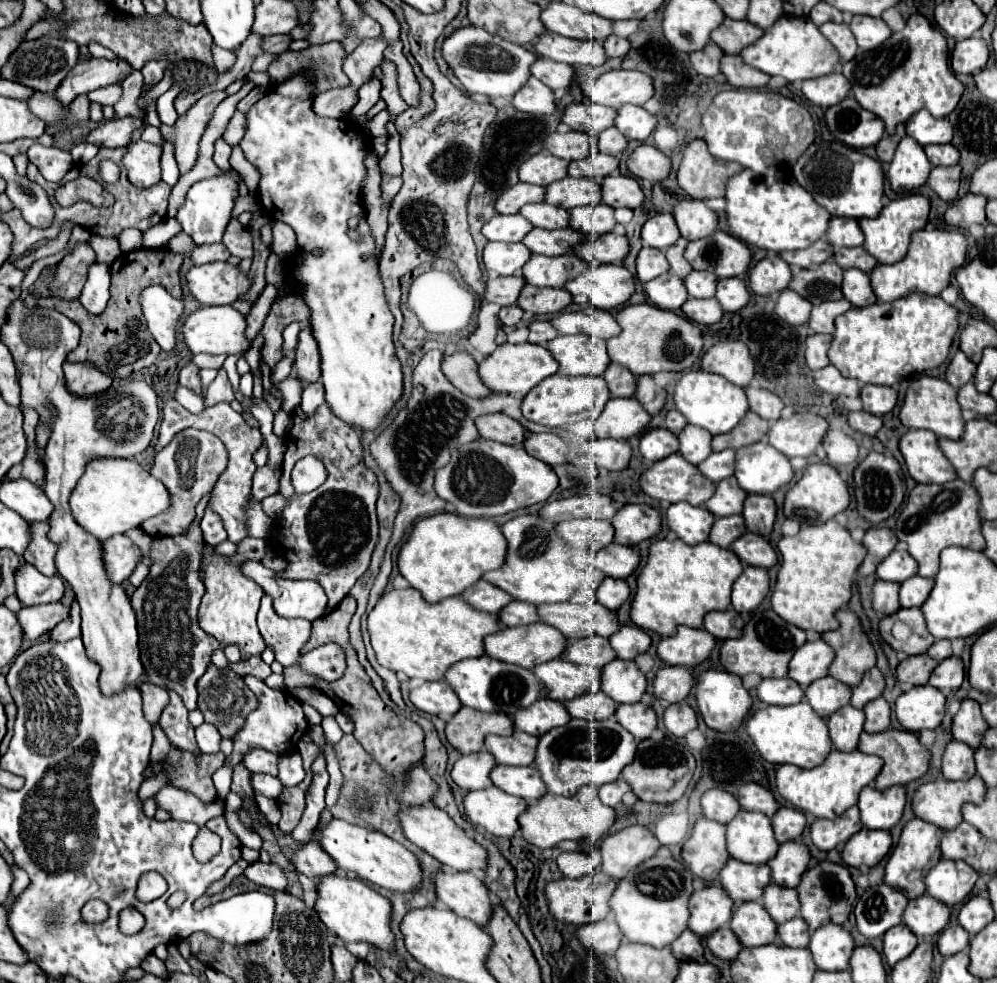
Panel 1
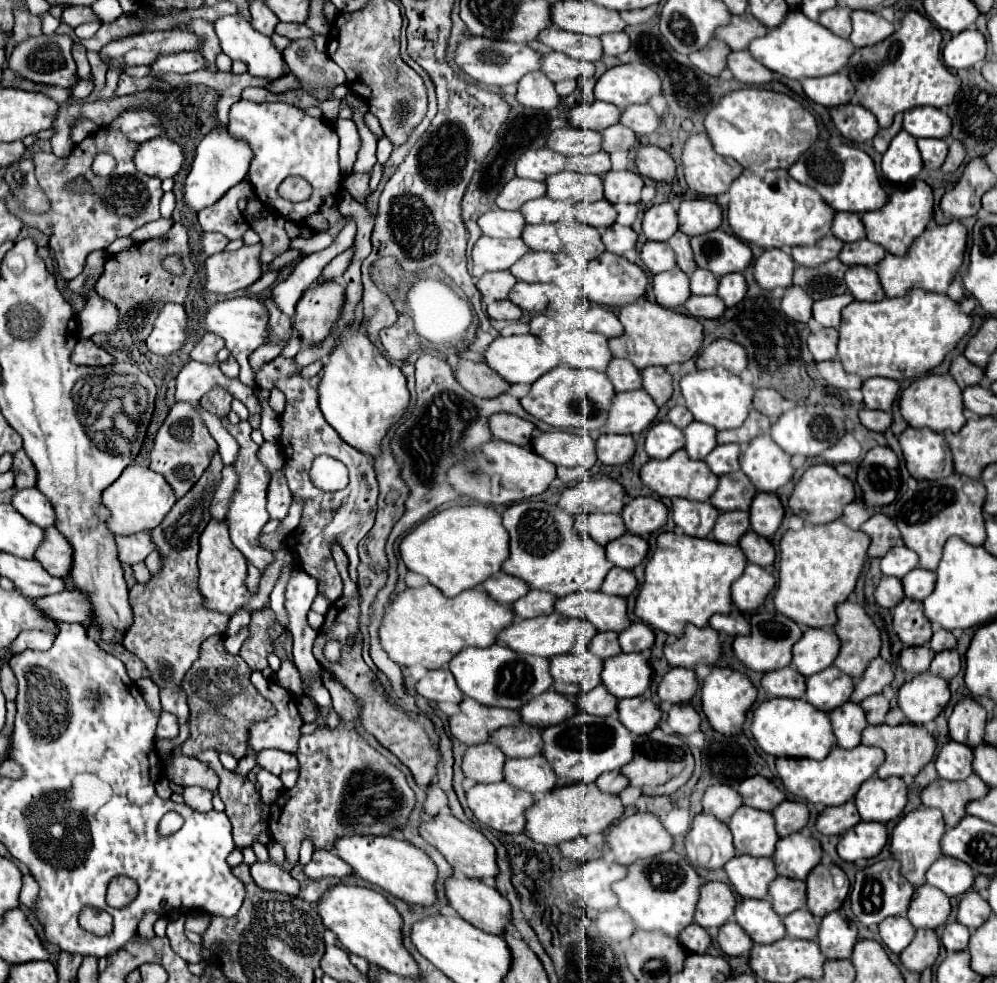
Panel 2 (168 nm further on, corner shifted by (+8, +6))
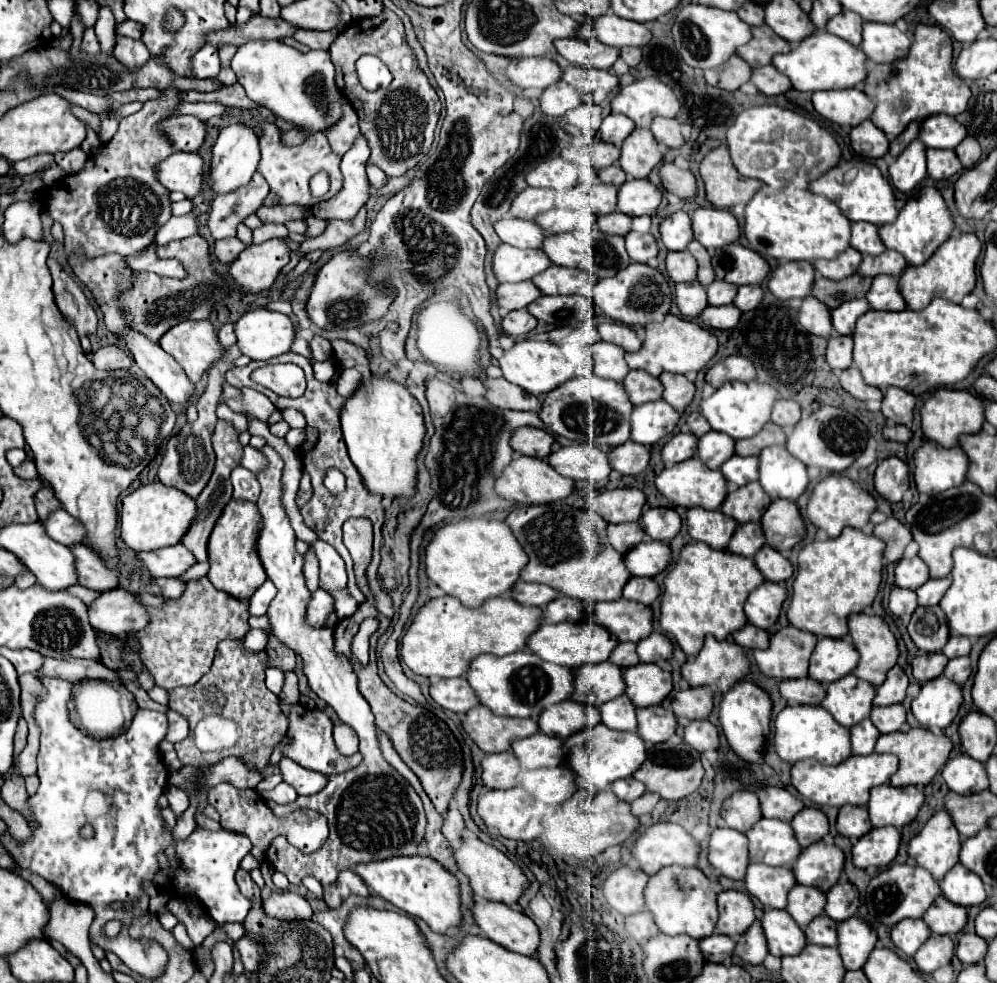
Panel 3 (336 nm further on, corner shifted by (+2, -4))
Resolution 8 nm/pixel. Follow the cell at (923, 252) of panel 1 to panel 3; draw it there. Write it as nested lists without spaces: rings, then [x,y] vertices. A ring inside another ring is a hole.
[[[955,233],[931,255],[931,259],[927,259],[927,263],[919,267],[907,267],[899,275],[899,293],[905,299],[907,307],[915,311],[923,309],[935,297],[961,303],[961,299],[975,287],[975,261],[979,253],[981,241],[973,233]]]

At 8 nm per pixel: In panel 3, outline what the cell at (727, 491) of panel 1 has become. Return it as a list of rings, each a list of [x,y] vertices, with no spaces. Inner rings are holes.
[[[753,481],[729,493],[721,505],[721,511],[741,525],[749,521],[759,521],[769,503],[771,503],[769,495],[765,495],[761,485]]]

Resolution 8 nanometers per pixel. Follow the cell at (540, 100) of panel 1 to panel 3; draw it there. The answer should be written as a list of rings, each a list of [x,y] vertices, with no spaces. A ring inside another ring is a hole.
[[[557,81],[555,85],[547,87],[539,97],[539,107],[549,117],[561,117],[565,111],[575,109],[581,103],[583,103],[583,95],[565,81]]]

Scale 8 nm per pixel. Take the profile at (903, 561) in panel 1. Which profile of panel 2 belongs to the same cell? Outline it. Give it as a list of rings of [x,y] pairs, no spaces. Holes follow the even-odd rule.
[[[905,545],[893,547],[885,557],[881,557],[881,571],[883,575],[893,575],[893,577],[903,577],[911,569],[919,565],[919,557],[915,551],[911,551]]]

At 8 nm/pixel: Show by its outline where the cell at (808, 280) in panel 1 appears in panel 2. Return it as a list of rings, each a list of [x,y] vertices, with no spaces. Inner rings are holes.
[[[831,259],[815,269],[797,267],[793,275],[793,283],[803,287],[813,299],[825,299],[833,295],[841,295],[847,291],[845,285],[845,271],[849,267],[843,265],[839,259]]]

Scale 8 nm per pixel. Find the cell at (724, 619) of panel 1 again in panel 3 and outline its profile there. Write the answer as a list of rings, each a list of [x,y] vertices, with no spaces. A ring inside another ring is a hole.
[[[745,625],[743,629],[733,631],[733,633],[731,633],[731,639],[733,639],[737,645],[745,647],[745,649],[765,649],[765,647],[769,647],[767,631],[757,629],[757,627],[753,627],[753,625]]]

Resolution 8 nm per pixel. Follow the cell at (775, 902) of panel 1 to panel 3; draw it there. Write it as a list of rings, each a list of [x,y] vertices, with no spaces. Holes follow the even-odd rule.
[[[795,885],[789,891],[789,903],[787,903],[787,913],[793,917],[793,921],[805,929],[811,919],[823,913],[825,907],[825,893],[819,891],[817,887],[805,887],[805,885]]]

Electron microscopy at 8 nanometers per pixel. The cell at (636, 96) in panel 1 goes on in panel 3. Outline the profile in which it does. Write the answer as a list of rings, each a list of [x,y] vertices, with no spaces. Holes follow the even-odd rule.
[[[649,77],[621,87],[611,101],[611,111],[627,115],[637,127],[649,127],[653,117],[675,117],[679,101],[665,83]]]

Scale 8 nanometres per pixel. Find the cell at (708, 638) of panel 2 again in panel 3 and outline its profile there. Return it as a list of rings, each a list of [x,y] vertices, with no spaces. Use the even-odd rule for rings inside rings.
[[[709,635],[705,637],[703,649],[681,667],[681,675],[691,687],[709,685],[721,693],[727,693],[747,673],[749,661],[743,649],[729,639],[717,641]]]

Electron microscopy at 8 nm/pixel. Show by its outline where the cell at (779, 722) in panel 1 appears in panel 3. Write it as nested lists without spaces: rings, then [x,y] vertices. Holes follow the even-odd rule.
[[[785,707],[775,719],[775,753],[779,755],[779,759],[791,765],[801,759],[815,759],[823,765],[839,765],[851,755],[849,729],[841,727],[823,707]]]

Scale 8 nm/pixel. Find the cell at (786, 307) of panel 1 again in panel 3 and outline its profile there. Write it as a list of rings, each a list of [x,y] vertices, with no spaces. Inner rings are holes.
[[[811,295],[803,299],[803,305],[799,309],[799,323],[803,325],[803,329],[817,337],[825,337],[833,329],[829,309]]]

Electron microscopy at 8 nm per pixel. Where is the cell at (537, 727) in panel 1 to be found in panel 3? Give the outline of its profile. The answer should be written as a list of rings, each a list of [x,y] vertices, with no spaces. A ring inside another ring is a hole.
[[[571,699],[561,701],[553,707],[547,707],[541,715],[539,715],[539,729],[545,735],[553,735],[559,739],[567,739],[569,735],[577,733],[579,729],[587,727],[587,715],[585,715],[585,705],[575,703]]]

